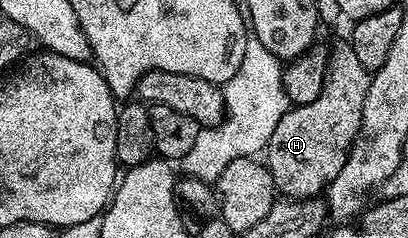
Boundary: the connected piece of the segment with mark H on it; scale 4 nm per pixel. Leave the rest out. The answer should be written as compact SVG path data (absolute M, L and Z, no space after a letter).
M348 42L339 44L337 48L334 46L330 50L329 68L325 74L321 95L307 105L290 106L289 112L279 121L279 125L275 125L275 133L271 133L271 141L267 148L267 166L273 178L274 188L282 196L292 200L320 196L328 188L330 181L337 176L339 169L343 169L349 150L353 147L355 137L361 128L363 101L367 101L370 78L371 72L359 62L359 57L355 57L355 49Z

